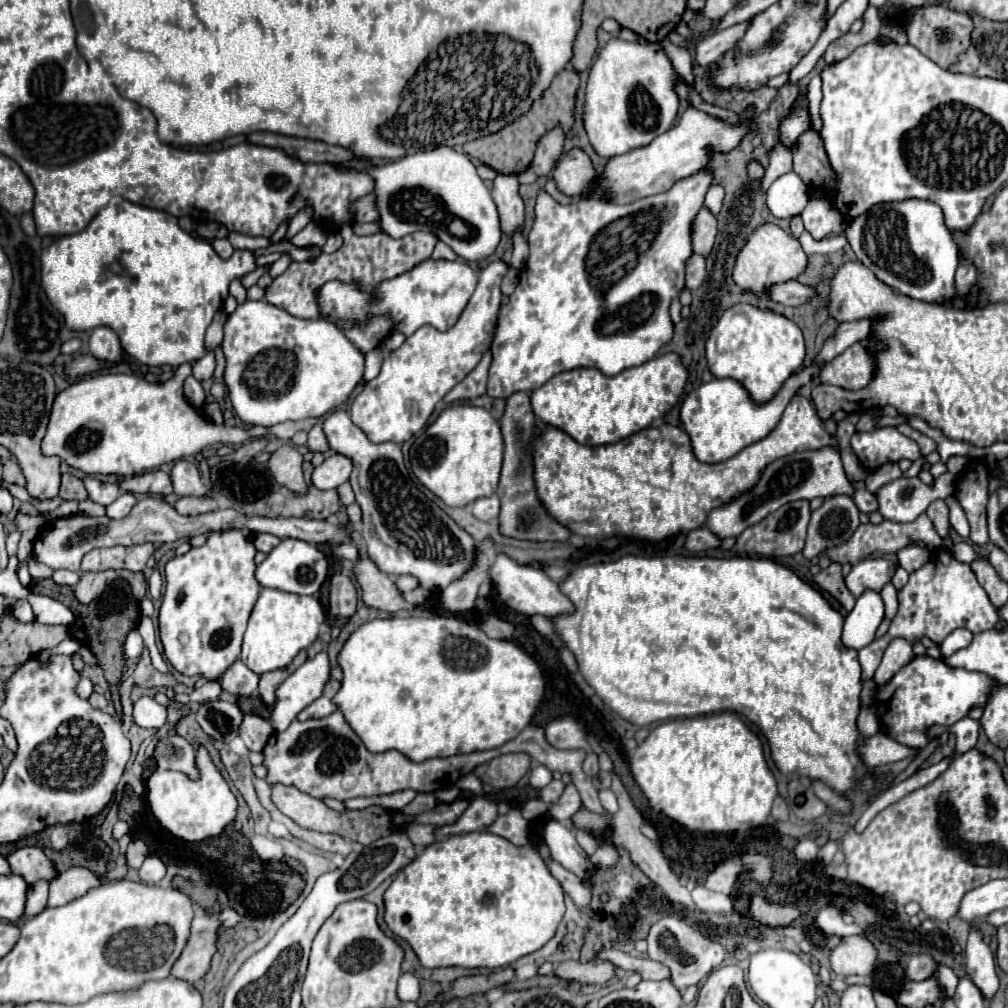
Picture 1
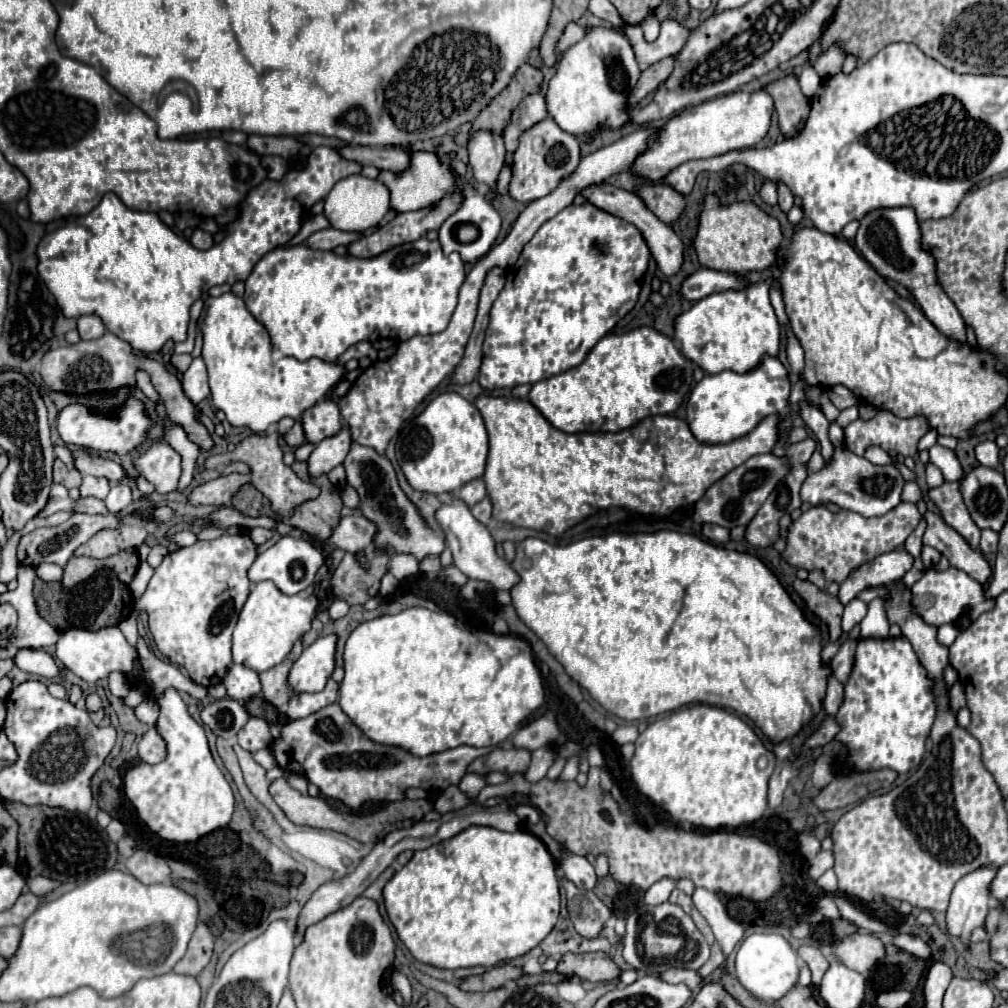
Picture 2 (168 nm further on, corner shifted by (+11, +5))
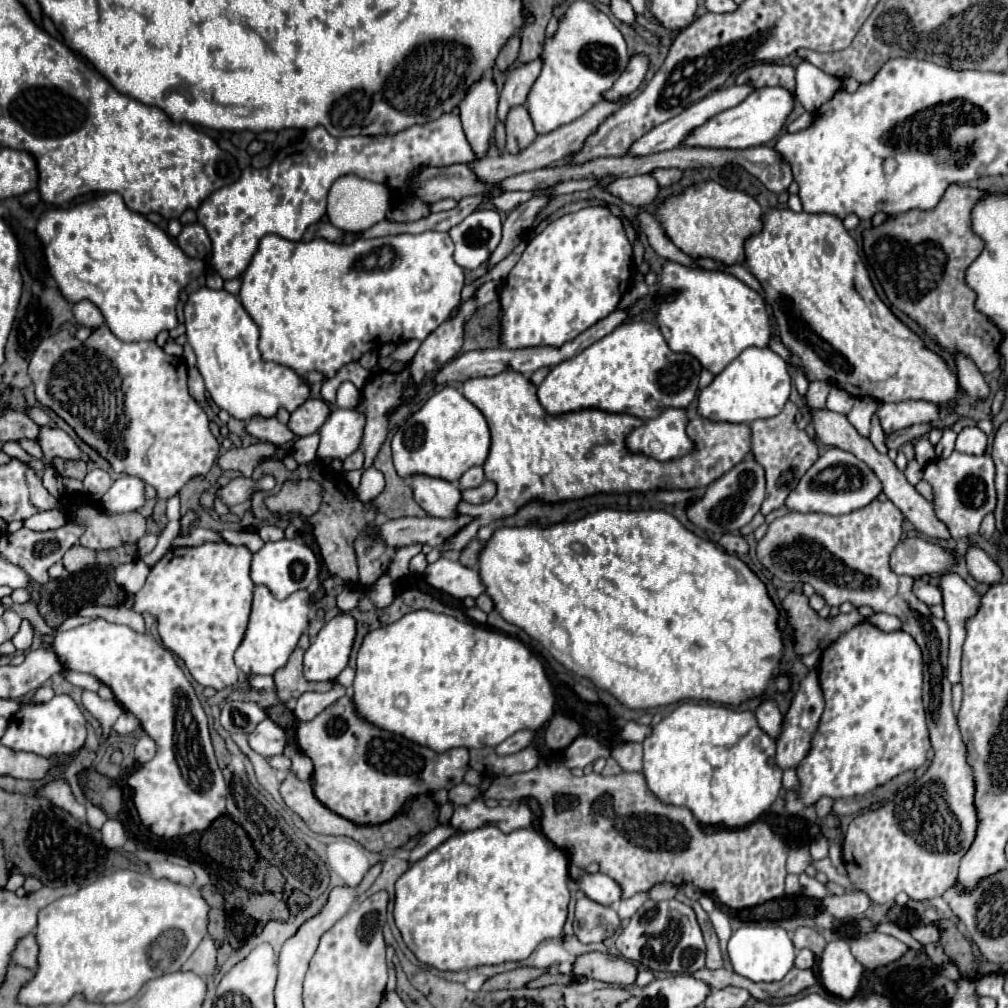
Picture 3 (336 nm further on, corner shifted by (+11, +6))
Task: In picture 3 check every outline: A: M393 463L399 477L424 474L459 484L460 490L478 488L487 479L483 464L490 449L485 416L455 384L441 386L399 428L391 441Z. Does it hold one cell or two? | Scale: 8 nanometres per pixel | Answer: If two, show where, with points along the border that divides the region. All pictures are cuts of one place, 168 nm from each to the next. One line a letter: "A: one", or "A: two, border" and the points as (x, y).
A: two, border (482, 465), (473, 465), (457, 482)

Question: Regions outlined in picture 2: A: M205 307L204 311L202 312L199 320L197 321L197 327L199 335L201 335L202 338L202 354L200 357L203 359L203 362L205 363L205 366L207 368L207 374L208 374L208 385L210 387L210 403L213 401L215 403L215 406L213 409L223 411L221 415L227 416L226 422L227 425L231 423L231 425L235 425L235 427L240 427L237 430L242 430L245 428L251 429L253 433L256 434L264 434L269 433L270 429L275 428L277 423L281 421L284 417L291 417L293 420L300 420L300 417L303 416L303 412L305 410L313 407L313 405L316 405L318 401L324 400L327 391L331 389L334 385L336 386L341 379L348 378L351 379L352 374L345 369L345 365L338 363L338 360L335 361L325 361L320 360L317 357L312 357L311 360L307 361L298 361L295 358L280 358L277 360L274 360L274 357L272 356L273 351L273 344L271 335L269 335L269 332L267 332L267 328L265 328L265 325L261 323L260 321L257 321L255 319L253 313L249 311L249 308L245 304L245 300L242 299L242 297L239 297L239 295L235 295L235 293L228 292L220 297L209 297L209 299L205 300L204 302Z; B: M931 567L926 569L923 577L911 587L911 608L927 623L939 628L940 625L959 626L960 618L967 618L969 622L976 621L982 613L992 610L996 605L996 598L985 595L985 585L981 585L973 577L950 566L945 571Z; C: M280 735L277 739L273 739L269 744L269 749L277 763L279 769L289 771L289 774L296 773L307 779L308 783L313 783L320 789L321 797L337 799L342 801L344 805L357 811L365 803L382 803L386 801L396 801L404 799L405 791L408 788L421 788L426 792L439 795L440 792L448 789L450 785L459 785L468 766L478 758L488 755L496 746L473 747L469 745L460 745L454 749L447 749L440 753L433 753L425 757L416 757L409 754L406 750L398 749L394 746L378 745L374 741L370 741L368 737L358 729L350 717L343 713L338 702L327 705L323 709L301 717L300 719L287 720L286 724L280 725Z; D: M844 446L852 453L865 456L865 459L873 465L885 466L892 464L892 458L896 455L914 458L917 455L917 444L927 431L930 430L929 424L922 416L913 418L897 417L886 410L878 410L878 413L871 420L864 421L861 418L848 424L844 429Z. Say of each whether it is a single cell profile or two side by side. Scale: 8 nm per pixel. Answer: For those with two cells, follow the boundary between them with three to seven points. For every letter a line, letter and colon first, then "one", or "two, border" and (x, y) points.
A: one
B: one
C: one
D: two, border (864, 455), (864, 452), (870, 446), (875, 445), (880, 446), (891, 458)

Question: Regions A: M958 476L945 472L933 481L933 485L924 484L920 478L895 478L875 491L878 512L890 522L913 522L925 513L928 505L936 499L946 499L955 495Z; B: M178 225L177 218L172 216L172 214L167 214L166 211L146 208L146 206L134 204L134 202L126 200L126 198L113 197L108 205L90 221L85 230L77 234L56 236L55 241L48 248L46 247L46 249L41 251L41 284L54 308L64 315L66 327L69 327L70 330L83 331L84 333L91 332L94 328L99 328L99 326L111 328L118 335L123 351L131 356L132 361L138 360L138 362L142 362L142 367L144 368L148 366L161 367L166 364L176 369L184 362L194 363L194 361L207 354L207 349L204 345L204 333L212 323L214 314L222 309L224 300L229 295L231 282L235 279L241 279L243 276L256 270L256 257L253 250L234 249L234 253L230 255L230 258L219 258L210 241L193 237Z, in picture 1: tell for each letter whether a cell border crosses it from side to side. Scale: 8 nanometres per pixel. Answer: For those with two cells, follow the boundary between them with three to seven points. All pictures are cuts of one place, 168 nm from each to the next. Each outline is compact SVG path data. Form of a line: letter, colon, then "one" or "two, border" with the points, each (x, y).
A: one
B: one

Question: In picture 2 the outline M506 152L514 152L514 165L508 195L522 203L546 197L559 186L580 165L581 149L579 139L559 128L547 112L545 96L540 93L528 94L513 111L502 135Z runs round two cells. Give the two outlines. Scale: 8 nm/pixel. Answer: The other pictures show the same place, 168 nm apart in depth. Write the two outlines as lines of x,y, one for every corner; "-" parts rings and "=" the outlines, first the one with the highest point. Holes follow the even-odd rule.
541,92
524,97
513,111
511,122
508,122
502,135
506,152
515,152
519,146
521,134
547,118
550,116
547,112
545,96
=
547,118
521,134
514,152
514,165
508,195
522,203
546,197
580,165
580,141
575,135
563,131
552,118

